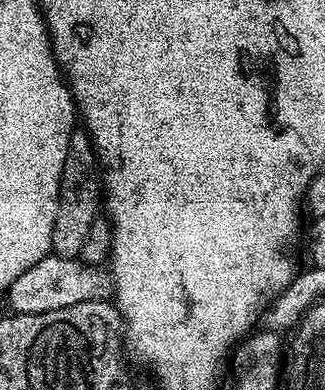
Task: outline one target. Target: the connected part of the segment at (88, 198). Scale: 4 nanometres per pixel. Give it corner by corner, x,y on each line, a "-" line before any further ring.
76,129
68,141
68,157
64,157
64,169
58,190
58,212
52,225
50,249
61,259
77,259
84,249
88,229
100,211
100,167
94,146
85,130

